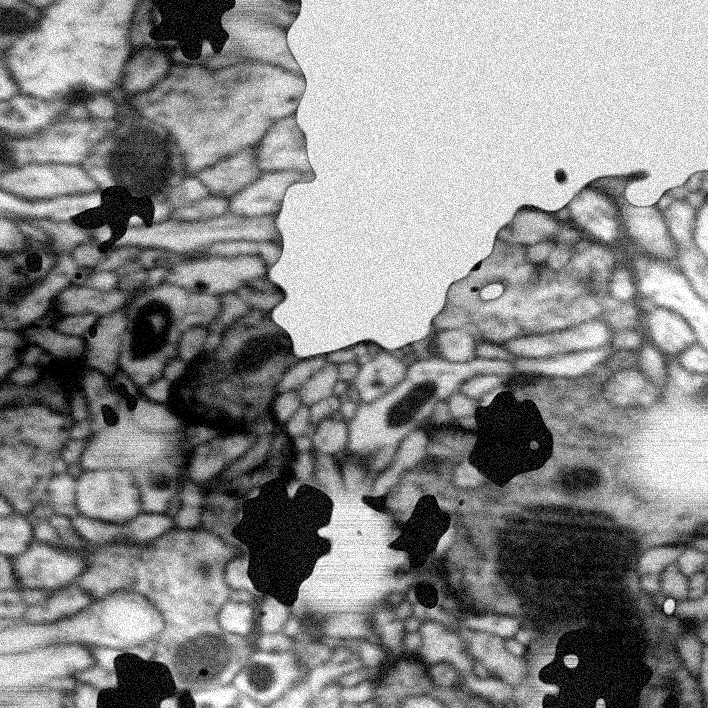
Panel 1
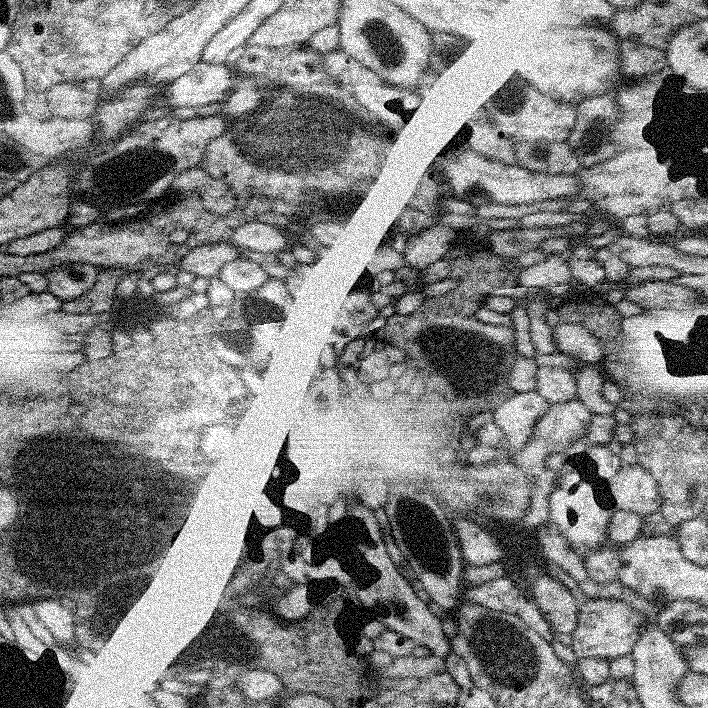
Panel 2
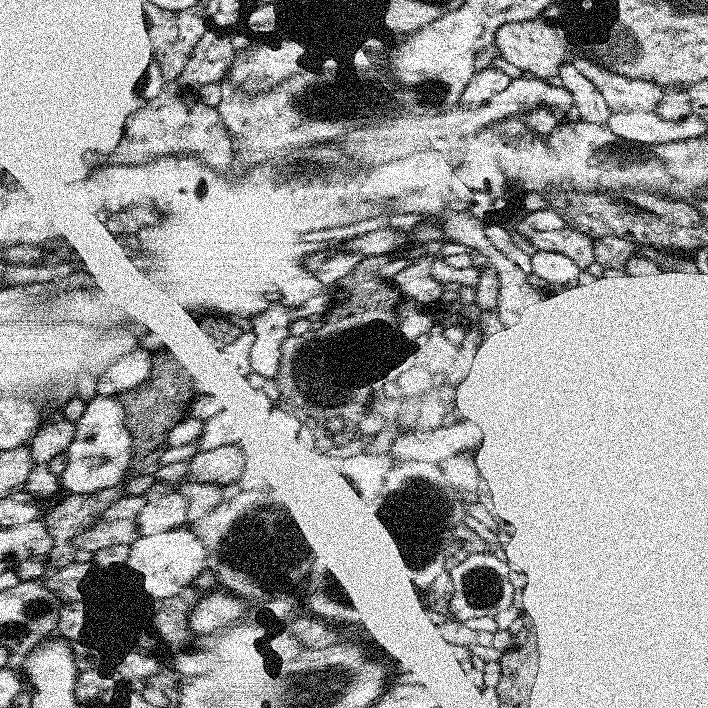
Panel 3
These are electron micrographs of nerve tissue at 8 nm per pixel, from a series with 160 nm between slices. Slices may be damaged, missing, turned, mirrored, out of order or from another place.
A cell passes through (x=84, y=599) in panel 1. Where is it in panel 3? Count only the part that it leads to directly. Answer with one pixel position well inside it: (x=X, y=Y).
(x=50, y=668)

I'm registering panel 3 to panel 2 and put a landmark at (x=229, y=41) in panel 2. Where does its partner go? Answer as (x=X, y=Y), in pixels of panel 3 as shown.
(x=552, y=61)

